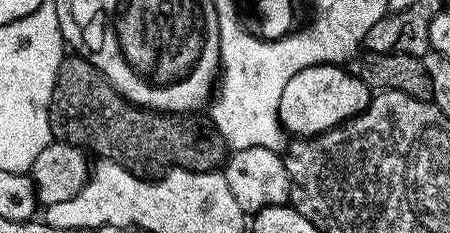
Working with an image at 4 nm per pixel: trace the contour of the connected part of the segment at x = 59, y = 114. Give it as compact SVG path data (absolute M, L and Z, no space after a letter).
M76 54L66 55L61 61L49 103L49 125L54 141L70 144L94 157L101 156L97 158L102 161L121 164L127 171L142 178L157 178L175 168L188 172L216 172L226 163L225 140L212 123L200 124L195 117L193 114L179 112L154 112L151 108L141 108L129 103L117 93L117 88L111 86L109 79L101 71Z

